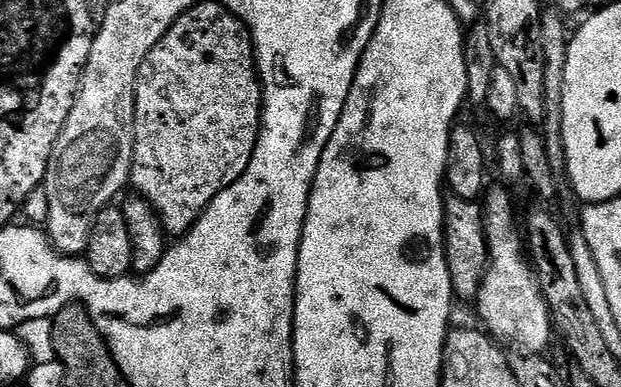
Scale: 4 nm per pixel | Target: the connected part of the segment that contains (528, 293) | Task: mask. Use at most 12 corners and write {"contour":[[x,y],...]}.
{"contour":[[508,194],[483,196],[484,331],[544,353],[551,321]]}

